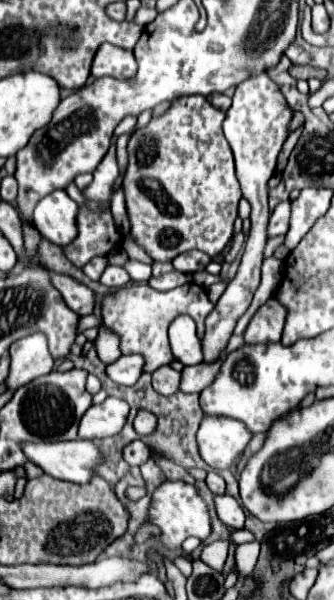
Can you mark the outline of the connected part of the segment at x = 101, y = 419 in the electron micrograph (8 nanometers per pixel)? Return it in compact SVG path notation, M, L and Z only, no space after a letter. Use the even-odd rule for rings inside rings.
M106 398L102 404L88 408L80 420L80 438L106 438L122 430L128 416L128 404L120 398Z

